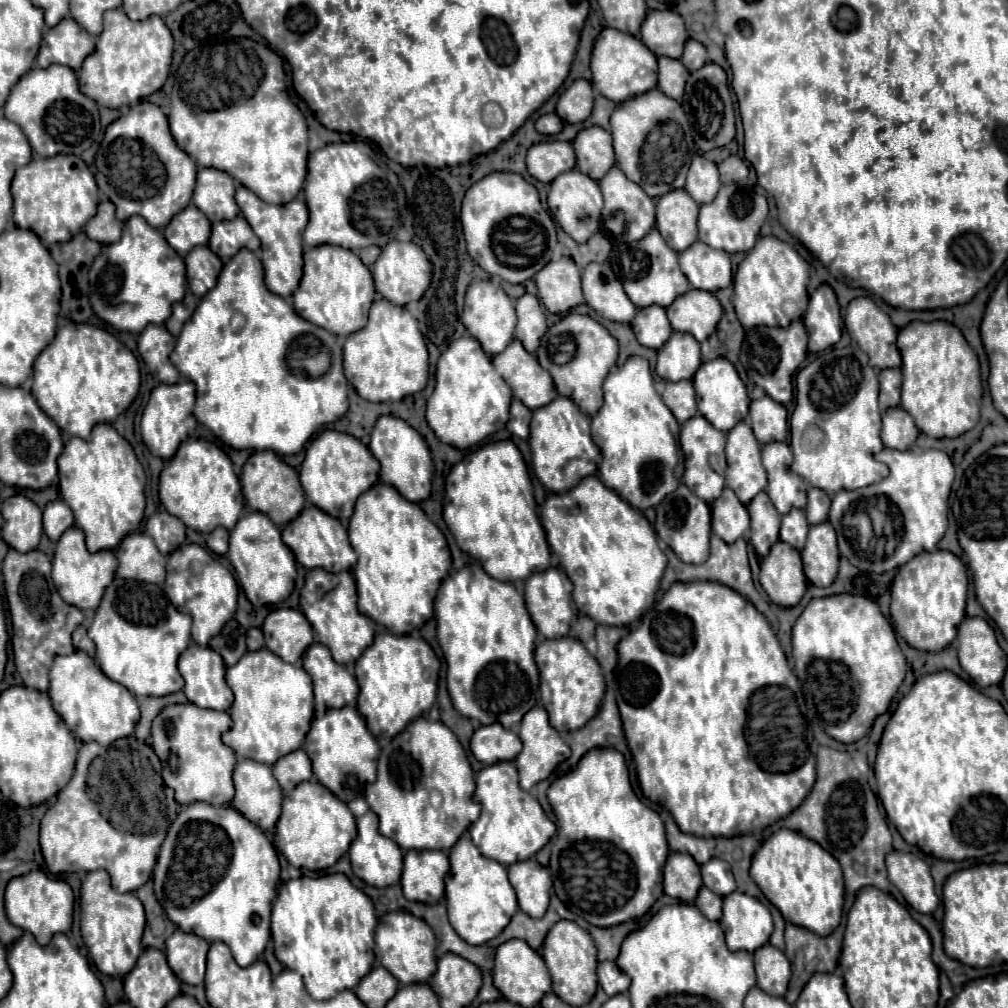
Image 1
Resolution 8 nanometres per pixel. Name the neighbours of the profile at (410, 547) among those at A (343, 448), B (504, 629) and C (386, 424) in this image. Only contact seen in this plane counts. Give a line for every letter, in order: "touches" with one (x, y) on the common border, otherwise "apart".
A: touches (358, 498)
B: touches (437, 593)
C: touches (398, 492)

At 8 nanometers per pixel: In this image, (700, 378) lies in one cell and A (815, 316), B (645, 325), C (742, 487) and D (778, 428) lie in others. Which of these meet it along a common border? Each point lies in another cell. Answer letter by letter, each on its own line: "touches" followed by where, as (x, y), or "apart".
A: apart
B: apart
C: touches (736, 424)
D: touches (747, 409)

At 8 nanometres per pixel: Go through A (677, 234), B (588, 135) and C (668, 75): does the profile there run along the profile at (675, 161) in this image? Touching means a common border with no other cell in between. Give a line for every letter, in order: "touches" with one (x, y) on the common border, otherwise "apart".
A: touches (669, 192)
B: touches (613, 147)
C: touches (667, 95)

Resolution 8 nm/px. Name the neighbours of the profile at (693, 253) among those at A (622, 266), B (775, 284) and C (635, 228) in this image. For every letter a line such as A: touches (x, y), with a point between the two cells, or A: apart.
A: touches (682, 271)
B: touches (732, 275)
C: apart

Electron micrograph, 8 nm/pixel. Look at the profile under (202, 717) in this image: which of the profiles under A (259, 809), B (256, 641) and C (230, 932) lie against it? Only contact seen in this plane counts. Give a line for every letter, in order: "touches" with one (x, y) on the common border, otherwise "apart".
A: touches (233, 781)
B: apart
C: touches (207, 802)

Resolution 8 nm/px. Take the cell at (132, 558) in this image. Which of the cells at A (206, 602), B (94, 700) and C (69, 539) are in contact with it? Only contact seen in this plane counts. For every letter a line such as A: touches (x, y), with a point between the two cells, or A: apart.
A: touches (165, 570)
B: apart
C: touches (116, 563)

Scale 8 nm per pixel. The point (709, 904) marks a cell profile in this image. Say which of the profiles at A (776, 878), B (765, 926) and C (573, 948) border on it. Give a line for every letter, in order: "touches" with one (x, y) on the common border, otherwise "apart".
A: apart
B: touches (721, 908)
C: apart

